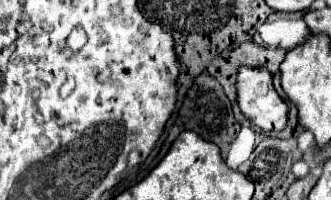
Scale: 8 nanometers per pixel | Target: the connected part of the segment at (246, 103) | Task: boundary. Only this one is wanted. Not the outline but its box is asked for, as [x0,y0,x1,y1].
[237,68,289,132]

